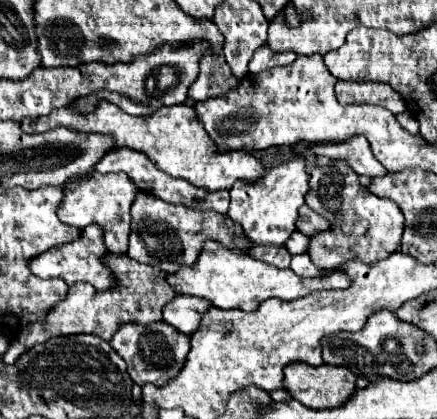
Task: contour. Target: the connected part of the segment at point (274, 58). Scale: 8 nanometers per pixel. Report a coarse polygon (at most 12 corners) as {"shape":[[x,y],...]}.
{"shape":[[270,46],[254,52],[248,70],[252,74],[286,66],[296,52],[274,52]]}

